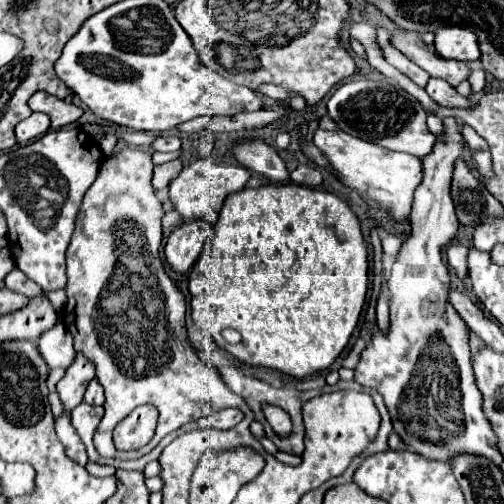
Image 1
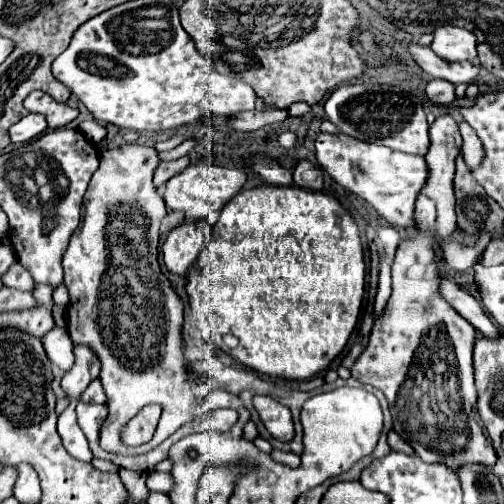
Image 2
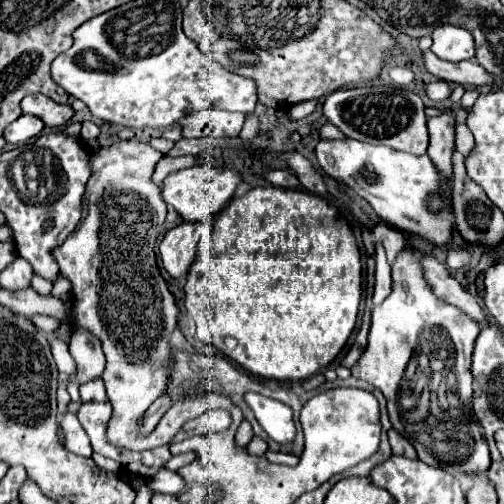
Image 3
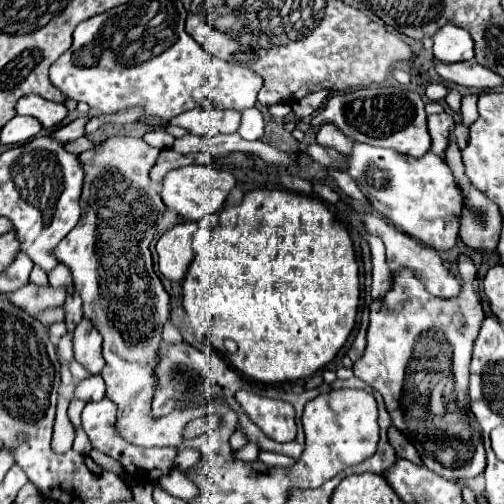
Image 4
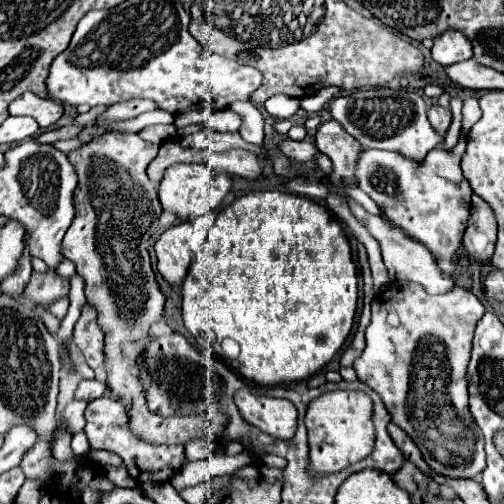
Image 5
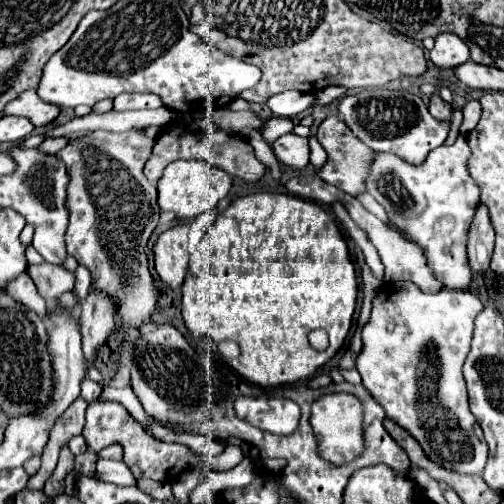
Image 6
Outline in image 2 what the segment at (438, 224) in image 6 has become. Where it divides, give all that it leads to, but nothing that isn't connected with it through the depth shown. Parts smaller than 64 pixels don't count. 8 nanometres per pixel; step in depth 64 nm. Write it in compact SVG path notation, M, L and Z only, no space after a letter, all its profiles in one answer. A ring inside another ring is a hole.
M320 132L316 138L316 158L322 168L346 190L364 198L376 212L396 228L414 228L414 202L428 178L424 158L394 152L386 146L356 140L344 134Z

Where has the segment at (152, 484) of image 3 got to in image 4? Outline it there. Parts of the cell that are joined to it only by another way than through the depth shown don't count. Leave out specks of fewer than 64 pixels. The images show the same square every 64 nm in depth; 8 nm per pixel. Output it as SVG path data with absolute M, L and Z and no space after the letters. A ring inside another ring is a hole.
M173 469L168 476L162 476L158 480L158 486L166 488L166 492L170 492L173 496L178 498L184 498L184 500L190 500L194 498L198 492L196 492L196 484L188 480L188 476L184 476L178 469Z

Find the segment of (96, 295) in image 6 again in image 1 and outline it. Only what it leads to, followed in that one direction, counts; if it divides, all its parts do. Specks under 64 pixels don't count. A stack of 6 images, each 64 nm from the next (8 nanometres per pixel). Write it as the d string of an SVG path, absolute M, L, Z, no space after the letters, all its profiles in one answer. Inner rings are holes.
M76 356L76 360L72 362L72 366L66 370L66 376L58 382L56 392L60 396L62 402L62 416L70 414L74 410L74 406L78 406L82 402L82 396L86 392L86 384L88 380L94 378L94 364L84 360L84 356Z

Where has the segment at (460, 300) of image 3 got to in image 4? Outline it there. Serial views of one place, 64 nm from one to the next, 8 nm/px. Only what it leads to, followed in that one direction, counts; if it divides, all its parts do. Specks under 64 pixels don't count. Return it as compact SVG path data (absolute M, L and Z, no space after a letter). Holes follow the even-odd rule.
M364 214L364 222L366 222L366 226L368 226L368 230L370 230L372 236L382 238L382 242L384 242L384 246L386 246L386 260L388 260L388 266L390 266L392 270L396 270L396 268L400 268L400 266L412 268L412 270L416 272L416 276L424 282L426 290L428 290L430 294L438 296L438 298L456 298L456 296L460 294L460 282L450 274L448 268L444 268L444 264L442 264L442 260L440 260L440 256L438 256L436 250L420 246L414 238L410 238L408 234L396 230L396 228L394 228L388 220L384 220L382 216Z

